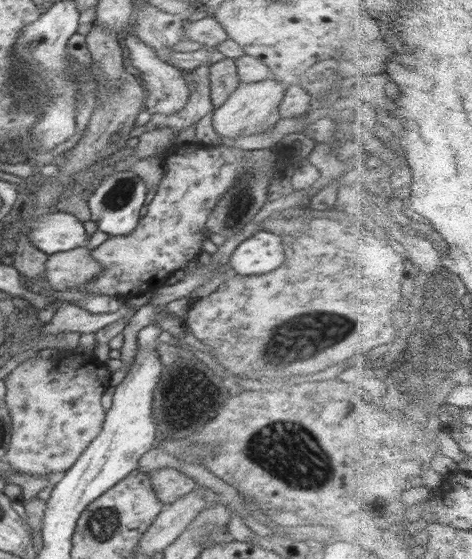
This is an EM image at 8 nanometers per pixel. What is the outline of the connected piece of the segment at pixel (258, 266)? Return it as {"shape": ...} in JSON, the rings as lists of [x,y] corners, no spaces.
{"shape":[[[257,232],[239,243],[231,255],[231,270],[238,274],[267,274],[285,260],[283,242],[271,232]]]}

